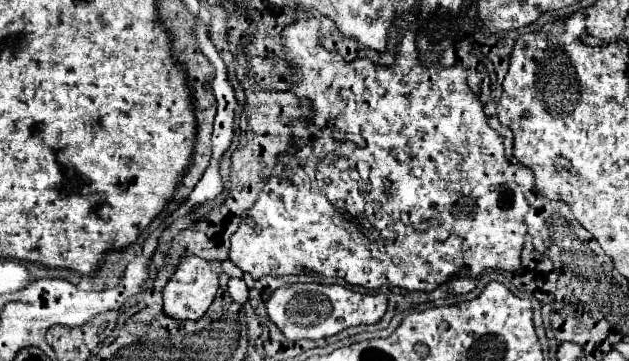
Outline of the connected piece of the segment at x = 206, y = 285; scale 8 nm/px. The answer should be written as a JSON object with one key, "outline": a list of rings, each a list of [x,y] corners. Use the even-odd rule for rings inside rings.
{"outline":[[[182,255],[174,275],[168,279],[162,295],[164,295],[164,311],[174,319],[200,319],[208,307],[212,305],[218,291],[218,277],[210,271],[208,263],[196,255]]]}

